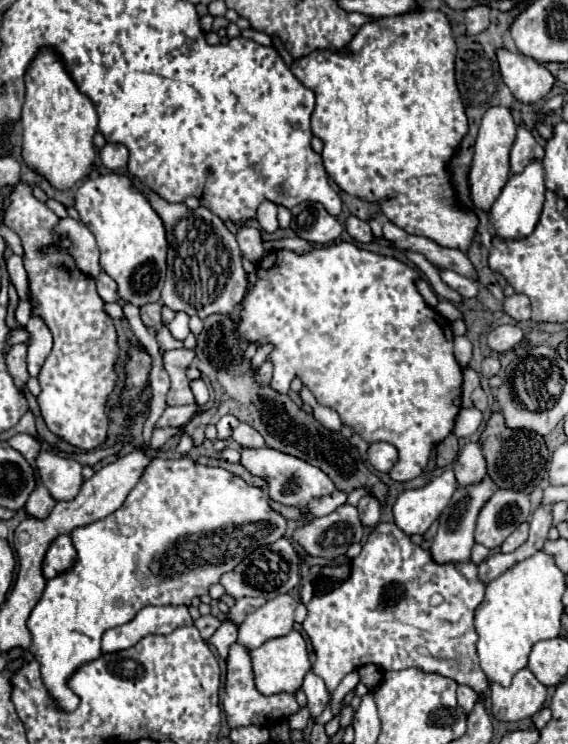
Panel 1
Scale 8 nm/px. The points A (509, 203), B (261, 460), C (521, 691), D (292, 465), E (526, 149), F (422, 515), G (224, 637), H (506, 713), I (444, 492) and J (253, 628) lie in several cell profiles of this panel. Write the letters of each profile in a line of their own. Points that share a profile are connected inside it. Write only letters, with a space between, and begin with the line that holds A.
A
B D
C H
E
F I
G
J

